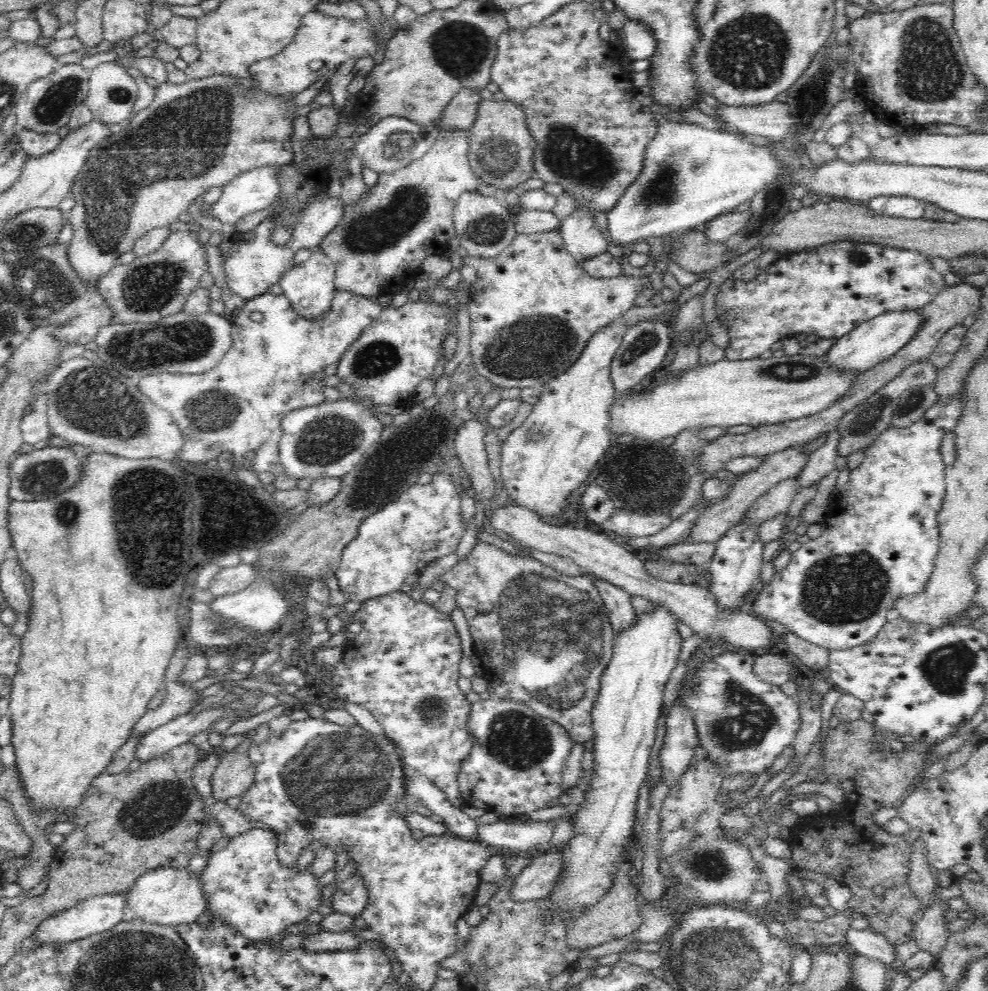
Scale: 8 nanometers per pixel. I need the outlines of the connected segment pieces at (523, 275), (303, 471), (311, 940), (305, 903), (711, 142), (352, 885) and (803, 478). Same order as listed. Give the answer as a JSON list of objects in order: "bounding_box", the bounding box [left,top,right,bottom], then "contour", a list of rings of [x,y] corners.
[{"bounding_box":[467,230,649,389],"contour":[[[548,230],[516,234],[514,240],[494,258],[475,262],[478,273],[474,293],[467,302],[470,316],[471,346],[468,361],[474,363],[478,374],[501,389],[541,386],[553,377],[564,374],[582,354],[594,333],[632,308],[636,296],[649,282],[648,277],[618,276],[600,279],[589,276],[582,265],[564,248],[559,231]]]},{"bounding_box":[279,398,385,480],"contour":[[[355,398],[324,401],[288,413],[281,423],[279,459],[284,472],[297,480],[343,477],[361,463],[365,452],[377,442],[385,428],[375,418],[374,406]]]},{"bounding_box":[299,931,363,952],"contour":[[[320,931],[317,934],[308,935],[299,948],[312,952],[335,951],[342,949],[356,949],[363,941],[354,933],[348,931]]]},{"bounding_box":[199,827,323,940],"contour":[[[252,827],[232,837],[223,850],[211,853],[199,874],[208,901],[207,910],[248,940],[270,939],[286,927],[305,920],[321,904],[323,890],[318,887],[318,878],[306,868],[284,868],[279,863],[277,849],[277,837],[272,829]]]},{"bounding_box":[606,122,784,245],"contour":[[[662,122],[646,150],[642,175],[623,193],[616,206],[606,212],[608,240],[616,245],[626,245],[638,243],[648,236],[664,236],[674,232],[683,234],[688,230],[701,229],[710,220],[750,202],[757,192],[766,189],[784,172],[783,163],[765,145],[756,145],[734,133],[706,129],[696,123]]]},{"bounding_box":[332,876,368,916],"contour":[[[352,876],[339,883],[332,897],[334,913],[358,916],[368,904],[368,891],[359,876]]]},{"bounding_box":[798,429,840,488],"contour":[[[838,429],[827,432],[824,444],[810,454],[809,461],[801,470],[800,478],[798,478],[800,488],[818,484],[821,478],[836,468],[838,444],[840,444]]]}]

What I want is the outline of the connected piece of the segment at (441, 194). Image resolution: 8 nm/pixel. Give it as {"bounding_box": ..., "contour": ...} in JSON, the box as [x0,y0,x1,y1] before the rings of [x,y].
{"bounding_box":[318,132,482,296],"contour":[[[468,132],[442,135],[419,160],[392,173],[380,173],[378,183],[359,199],[359,202],[345,206],[342,221],[318,244],[324,254],[334,263],[337,291],[352,292],[362,296],[386,296],[404,290],[410,281],[418,279],[422,262],[430,255],[444,255],[448,241],[455,236],[453,211],[458,198],[464,192],[474,192],[482,180],[471,170],[468,161],[470,142]]]}

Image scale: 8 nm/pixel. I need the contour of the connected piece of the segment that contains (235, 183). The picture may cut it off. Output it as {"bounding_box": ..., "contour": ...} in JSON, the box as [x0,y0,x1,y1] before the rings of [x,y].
{"bounding_box":[202,166,282,226],"contour":[[[268,166],[265,168],[254,168],[249,172],[244,172],[241,176],[234,178],[229,184],[226,184],[226,186],[223,187],[223,194],[220,196],[218,202],[214,202],[214,204],[208,206],[210,210],[208,210],[208,212],[202,212],[202,214],[207,214],[208,217],[212,219],[218,219],[224,226],[234,226],[236,222],[248,216],[248,214],[268,208],[273,202],[276,202],[278,194],[282,192],[282,185],[278,183],[280,170],[282,170],[282,166]]]}

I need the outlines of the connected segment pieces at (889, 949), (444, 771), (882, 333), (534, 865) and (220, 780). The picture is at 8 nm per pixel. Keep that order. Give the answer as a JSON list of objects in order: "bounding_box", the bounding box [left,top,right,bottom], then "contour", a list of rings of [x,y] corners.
[{"bounding_box":[847,928,895,970],"contour":[[[850,928],[847,932],[847,942],[858,954],[884,962],[887,970],[894,962],[895,950],[893,944],[880,933],[872,930],[859,931]]]},{"bounding_box":[333,589,475,806],"contour":[[[398,589],[397,591],[392,591],[388,594],[375,596],[371,599],[365,600],[358,612],[352,614],[351,623],[356,622],[362,623],[362,632],[356,634],[356,638],[344,646],[344,657],[334,669],[333,694],[337,695],[343,703],[356,703],[359,708],[366,708],[366,710],[370,711],[370,714],[374,719],[382,725],[387,737],[395,743],[404,764],[408,768],[412,768],[415,771],[425,774],[428,780],[432,781],[434,786],[437,786],[442,792],[444,792],[446,798],[454,806],[461,806],[462,793],[460,792],[458,784],[458,773],[460,772],[460,768],[462,768],[462,763],[466,760],[466,756],[470,756],[470,752],[472,752],[475,745],[474,735],[469,731],[467,725],[471,704],[466,699],[466,695],[460,691],[457,684],[458,679],[461,676],[458,671],[459,664],[464,657],[464,654],[462,653],[461,640],[451,620],[451,616],[438,612],[438,610],[427,602],[416,602],[411,595]]]},{"bounding_box":[822,309,922,373],"contour":[[[921,309],[885,312],[859,324],[848,334],[835,339],[829,352],[822,357],[826,364],[836,370],[863,373],[896,354],[899,348],[905,347],[922,326],[922,323]]]},{"bounding_box":[510,851,564,901],"contour":[[[561,851],[546,852],[534,857],[530,864],[515,876],[510,888],[512,899],[516,899],[516,901],[534,901],[548,898],[554,892],[554,885],[563,871],[563,854],[564,852]]]},{"bounding_box":[211,739,254,802],"contour":[[[246,739],[220,758],[222,762],[218,762],[211,778],[211,794],[217,802],[242,794],[253,783],[254,771],[248,759],[250,744],[251,740]]]}]

